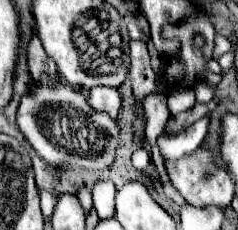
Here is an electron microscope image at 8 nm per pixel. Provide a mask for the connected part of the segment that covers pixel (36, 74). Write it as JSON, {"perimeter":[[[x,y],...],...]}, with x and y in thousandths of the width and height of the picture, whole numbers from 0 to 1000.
{"perimeter":[[[143,152],[126,196],[118,196],[118,291],[126,291],[126,326],[151,361],[168,361],[176,326],[210,335],[210,361],[244,361],[252,326],[235,300],[235,274],[193,239],[168,170]]]}

